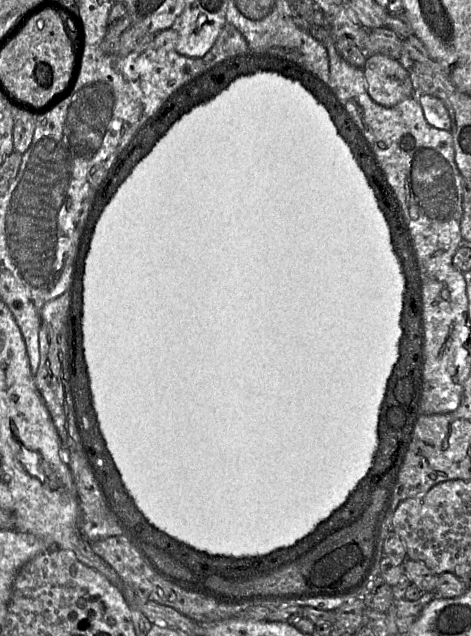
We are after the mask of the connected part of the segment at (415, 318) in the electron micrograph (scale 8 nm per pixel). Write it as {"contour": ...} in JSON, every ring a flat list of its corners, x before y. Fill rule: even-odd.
{"contour":[[249,50,226,58,193,76,173,90,132,134,97,186,81,229,68,285,66,312,66,363,73,416,84,455,98,484,107,509,128,540,147,564,161,578,181,589,225,605,248,601,289,600,289,596,313,594,317,598,337,598,354,593,368,580,377,559,383,524,390,511,399,474,410,448,419,418,423,394,425,367,425,325,422,274,414,242,406,222,401,202,387,180,380,161,333,88,315,73,282,56],[258,72,275,73,299,82,328,112,338,134,348,145,369,187,373,190,379,210,389,229,390,243,404,278,399,326,398,357,389,375,377,423,378,444,366,475,356,484,345,501,319,522,306,536,293,545,278,548,261,556,226,556,199,550,157,528,137,506,126,488,120,472,107,448,94,408,91,383,85,360,83,314,84,275,96,225,120,186,134,168,146,158,156,144,182,116,216,98,238,78]]}

